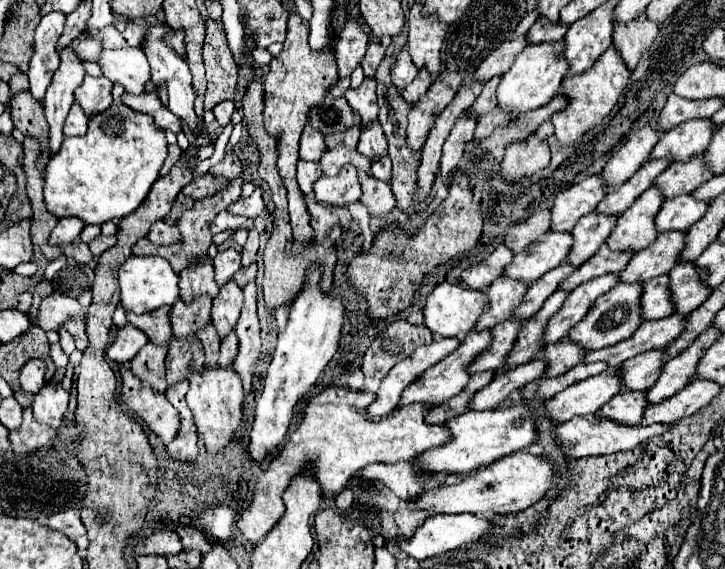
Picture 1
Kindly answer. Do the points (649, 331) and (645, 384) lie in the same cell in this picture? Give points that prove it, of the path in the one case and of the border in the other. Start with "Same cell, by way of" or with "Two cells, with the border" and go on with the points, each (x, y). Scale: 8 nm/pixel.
Two cells, with the border (616, 367), (622, 366), (624, 361), (630, 360), (632, 357), (637, 357), (642, 353), (647, 353), (648, 351), (653, 351), (654, 349), (664, 348)

